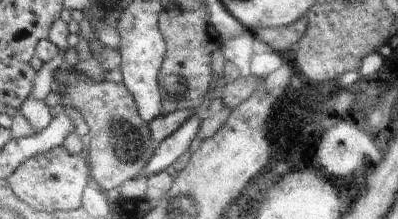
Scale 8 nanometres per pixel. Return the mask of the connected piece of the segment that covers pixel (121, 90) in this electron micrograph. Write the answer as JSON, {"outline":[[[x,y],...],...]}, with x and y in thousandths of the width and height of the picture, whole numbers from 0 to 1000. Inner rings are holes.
{"outline":[[[163,297],[141,329],[133,384],[138,420],[168,434],[173,466],[201,502],[221,562],[221,740],[231,767],[231,817],[241,822],[259,868],[296,858],[317,822],[372,795],[367,758],[394,699],[392,648],[382,630],[374,562],[357,539],[339,447],[309,374],[226,365],[206,338],[176,338],[176,311]]]}

